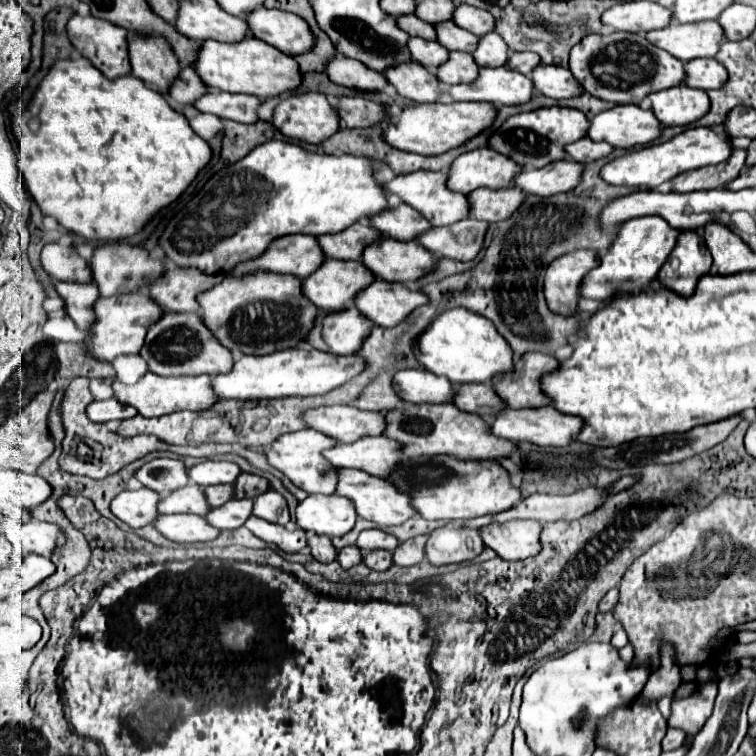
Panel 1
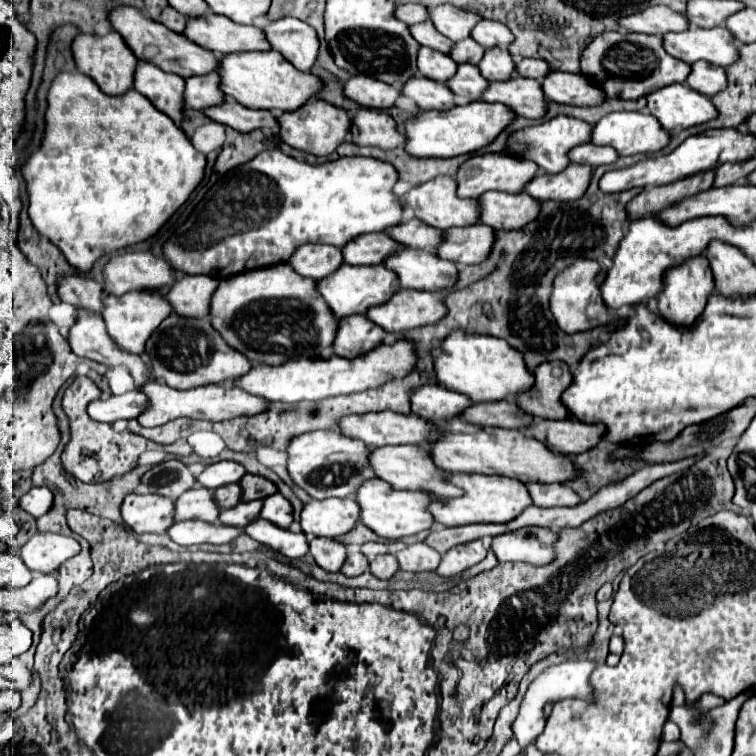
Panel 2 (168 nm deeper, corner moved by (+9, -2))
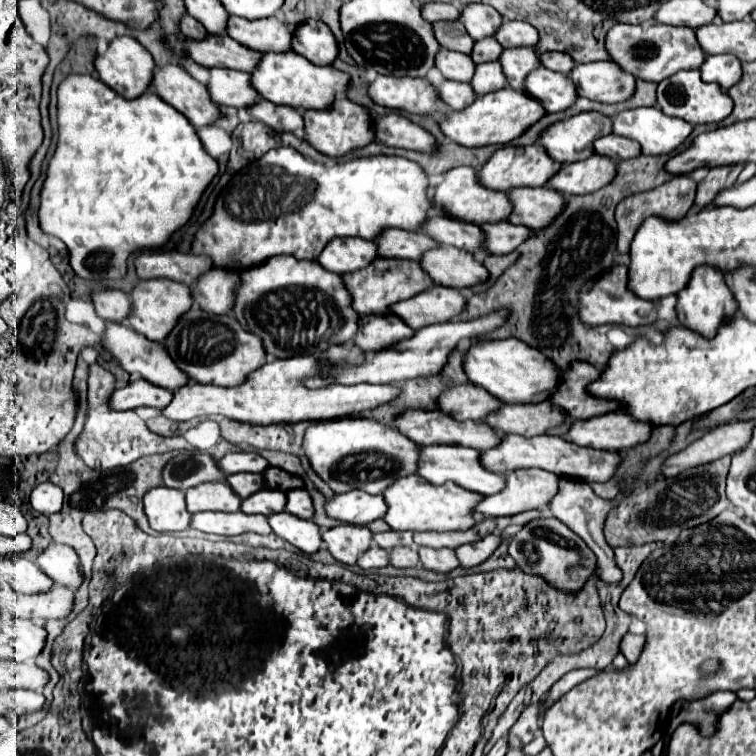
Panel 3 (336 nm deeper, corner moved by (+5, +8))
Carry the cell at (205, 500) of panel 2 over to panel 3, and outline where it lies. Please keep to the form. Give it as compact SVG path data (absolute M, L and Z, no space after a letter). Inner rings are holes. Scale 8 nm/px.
M203 483L187 489L187 511L239 511L241 497L227 483Z

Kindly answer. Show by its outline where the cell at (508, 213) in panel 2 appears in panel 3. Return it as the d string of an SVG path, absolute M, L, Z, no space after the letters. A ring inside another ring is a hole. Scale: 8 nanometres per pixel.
M517 187L509 189L509 197L515 207L509 221L535 231L545 229L551 217L559 217L559 209L567 205L567 199L551 187Z

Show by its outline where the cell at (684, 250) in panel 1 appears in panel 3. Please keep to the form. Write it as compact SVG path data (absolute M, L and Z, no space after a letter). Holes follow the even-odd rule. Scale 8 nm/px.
M699 267L693 271L691 283L687 289L683 289L677 295L677 307L675 307L677 319L683 327L695 329L697 333L703 333L703 337L715 337L715 329L723 325L723 321L735 317L737 313L737 303L729 287L725 285L725 275L717 273L717 269L711 267Z

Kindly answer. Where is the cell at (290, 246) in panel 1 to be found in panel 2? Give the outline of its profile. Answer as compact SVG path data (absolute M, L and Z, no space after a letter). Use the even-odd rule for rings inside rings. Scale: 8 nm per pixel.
M305 243L299 245L293 255L291 261L287 261L299 275L309 277L309 279L323 279L329 273L333 273L341 263L341 251L333 245L317 245L317 243Z

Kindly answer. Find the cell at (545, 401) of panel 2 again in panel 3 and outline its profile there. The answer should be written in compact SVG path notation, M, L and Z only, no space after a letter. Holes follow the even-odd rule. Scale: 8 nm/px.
M575 361L569 371L563 373L563 381L559 389L553 393L553 403L565 409L573 419L599 417L609 411L619 411L615 401L599 401L599 397L589 397L587 385L601 373L591 363Z

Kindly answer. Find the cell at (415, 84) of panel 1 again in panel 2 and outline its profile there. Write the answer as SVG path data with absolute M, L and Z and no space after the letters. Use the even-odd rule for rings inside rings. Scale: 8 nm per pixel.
M413 75L403 83L401 95L413 99L423 111L429 109L451 109L453 107L453 93L445 83L427 79L423 75Z

